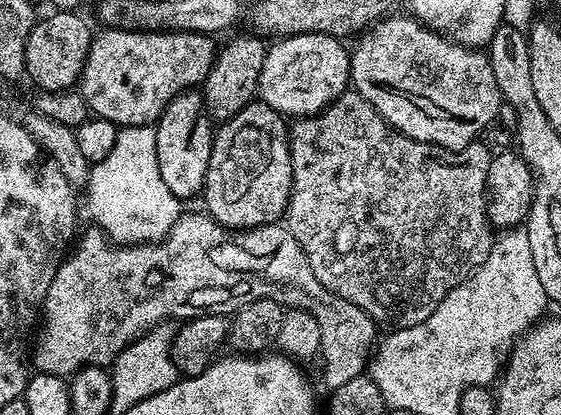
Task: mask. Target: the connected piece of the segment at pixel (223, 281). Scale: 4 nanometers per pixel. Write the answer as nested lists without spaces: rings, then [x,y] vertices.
[[[183,213],[182,217],[178,218],[176,224],[170,229],[170,233],[167,234],[162,241],[155,243],[141,242],[138,246],[123,246],[119,243],[112,242],[110,237],[104,233],[103,230],[97,228],[90,228],[90,231],[88,231],[82,239],[79,237],[72,252],[67,253],[66,257],[62,259],[60,268],[56,272],[56,276],[52,280],[52,284],[46,293],[46,301],[44,303],[44,318],[46,314],[46,323],[42,326],[42,335],[39,336],[38,343],[36,343],[36,338],[32,346],[33,369],[40,374],[61,374],[63,376],[69,376],[74,374],[75,371],[82,366],[109,367],[114,359],[118,357],[118,354],[124,352],[124,348],[131,346],[136,339],[153,330],[155,326],[163,325],[167,320],[170,320],[170,317],[178,318],[177,320],[189,320],[198,317],[200,314],[230,316],[244,304],[252,304],[252,300],[271,298],[280,303],[283,308],[306,310],[312,316],[316,316],[316,320],[322,326],[322,331],[320,332],[320,340],[322,341],[320,362],[326,365],[322,370],[322,374],[326,377],[327,391],[332,392],[336,388],[340,388],[340,384],[348,384],[348,380],[356,380],[356,376],[367,373],[372,361],[372,355],[376,349],[376,343],[380,338],[380,333],[378,334],[379,327],[376,325],[374,319],[368,316],[368,312],[364,312],[364,308],[356,308],[356,304],[352,304],[348,300],[336,296],[328,288],[324,288],[324,284],[320,284],[320,280],[316,280],[316,276],[312,272],[312,268],[308,264],[308,260],[304,256],[300,244],[294,239],[292,232],[286,229],[285,225],[267,224],[265,226],[255,226],[252,230],[239,230],[233,234],[227,230],[226,227],[221,226],[215,218],[211,218],[209,213],[201,213],[202,214]]]

